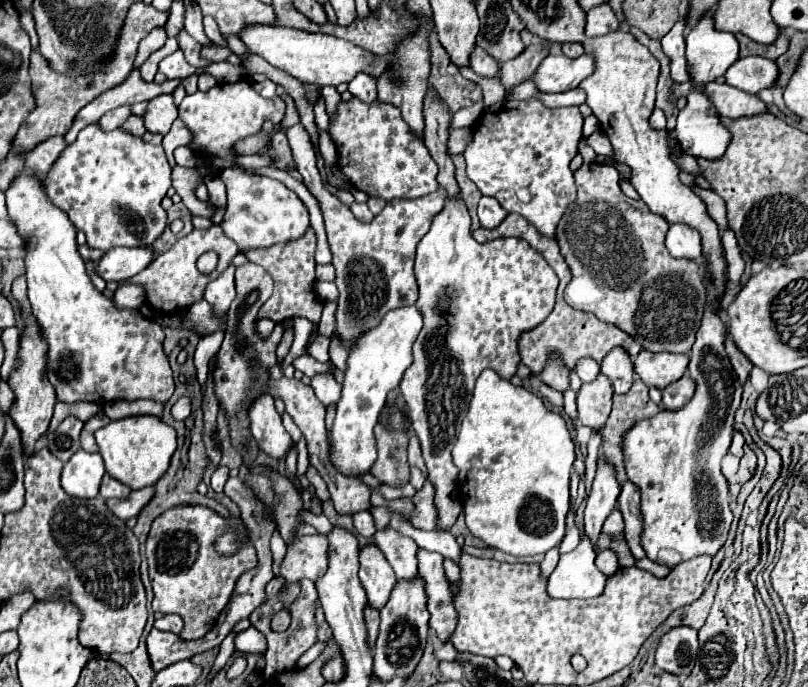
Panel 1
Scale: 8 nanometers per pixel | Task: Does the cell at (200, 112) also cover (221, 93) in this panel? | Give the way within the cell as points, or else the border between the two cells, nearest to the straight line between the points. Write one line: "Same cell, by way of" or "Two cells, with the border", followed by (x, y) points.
Same cell, by way of (213, 104)

